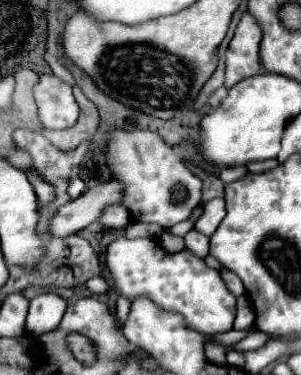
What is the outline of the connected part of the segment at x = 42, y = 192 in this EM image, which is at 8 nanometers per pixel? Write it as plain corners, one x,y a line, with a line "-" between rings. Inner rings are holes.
27,169
25,171
25,175
27,175
27,179
29,179
29,183
33,185
33,189
35,189
35,193
37,193
37,197
39,197
39,201
41,203
49,203
51,199
53,199
53,189
35,173
35,171
31,171
31,169

